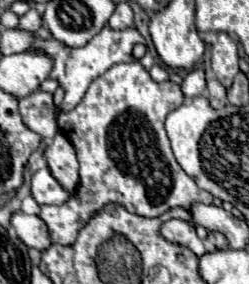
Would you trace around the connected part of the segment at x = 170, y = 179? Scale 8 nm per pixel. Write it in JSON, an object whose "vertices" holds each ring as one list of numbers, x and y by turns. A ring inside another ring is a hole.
{"vertices":[[117,63,89,85,83,101,75,109,59,113,57,117,59,131,71,141,79,159,79,189,61,205,41,207,39,217,45,221,53,243,71,245,77,237,77,231,87,223,89,215,99,211,105,203,121,203,131,213,143,217,157,217,169,211,171,207,189,209,189,205,195,201,213,203,213,195,197,187,195,181,181,169,181,165,173,157,169,137,165,133,167,113,183,105,183,101,185,95,181,93,181,87,177,83,153,81,149,71,141,63]]}

